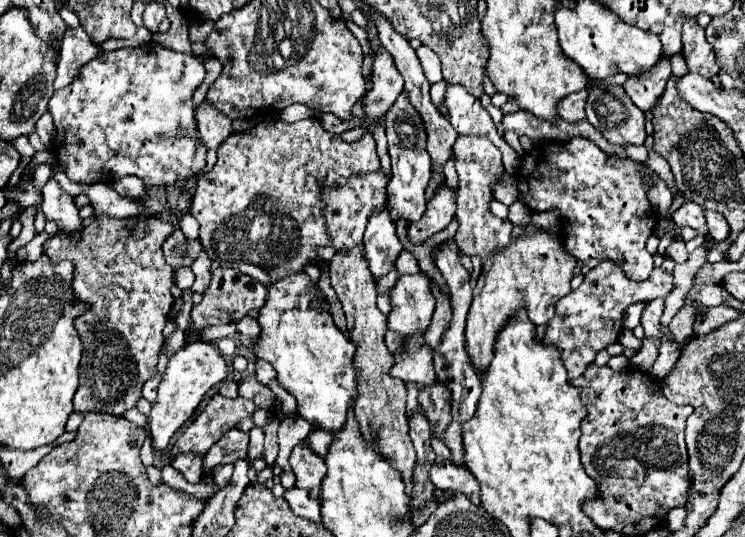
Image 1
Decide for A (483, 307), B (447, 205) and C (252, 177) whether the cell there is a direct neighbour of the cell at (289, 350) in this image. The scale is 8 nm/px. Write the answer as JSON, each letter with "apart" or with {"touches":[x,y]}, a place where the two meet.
{"A":"apart","B":"apart","C":{"touches":[284,277]}}

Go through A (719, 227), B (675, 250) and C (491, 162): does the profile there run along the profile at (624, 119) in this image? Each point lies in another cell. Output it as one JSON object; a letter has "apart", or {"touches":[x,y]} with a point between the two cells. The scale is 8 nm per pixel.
{"A":"apart","B":"apart","C":"apart"}

